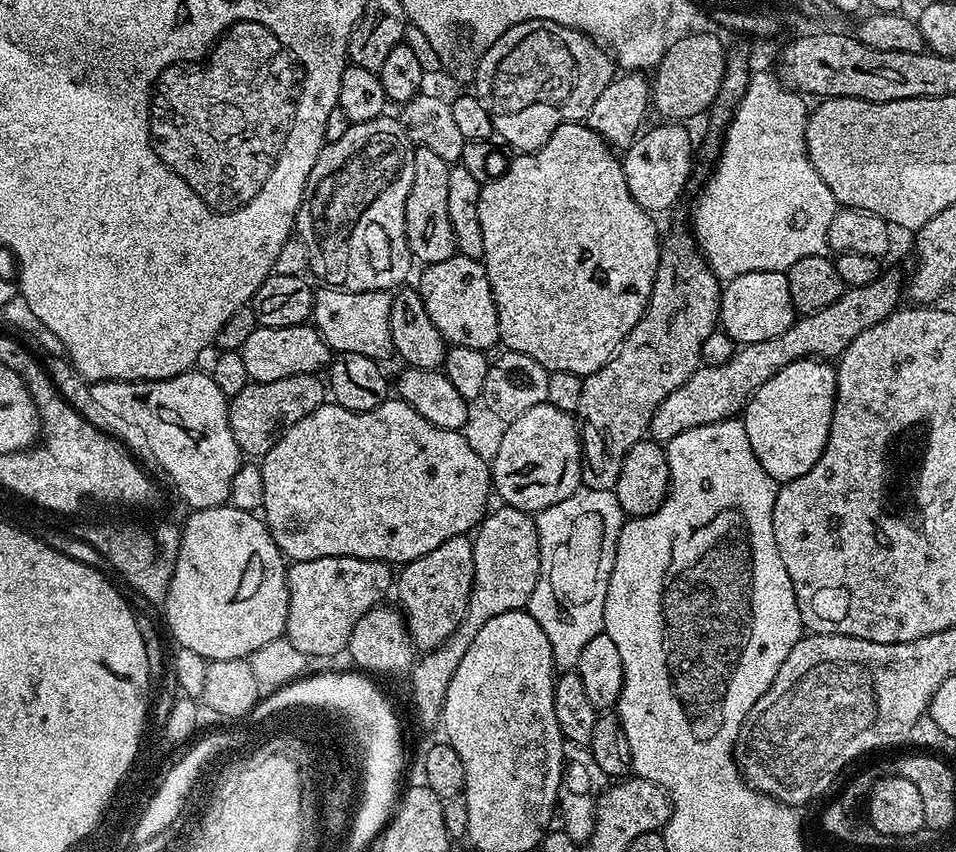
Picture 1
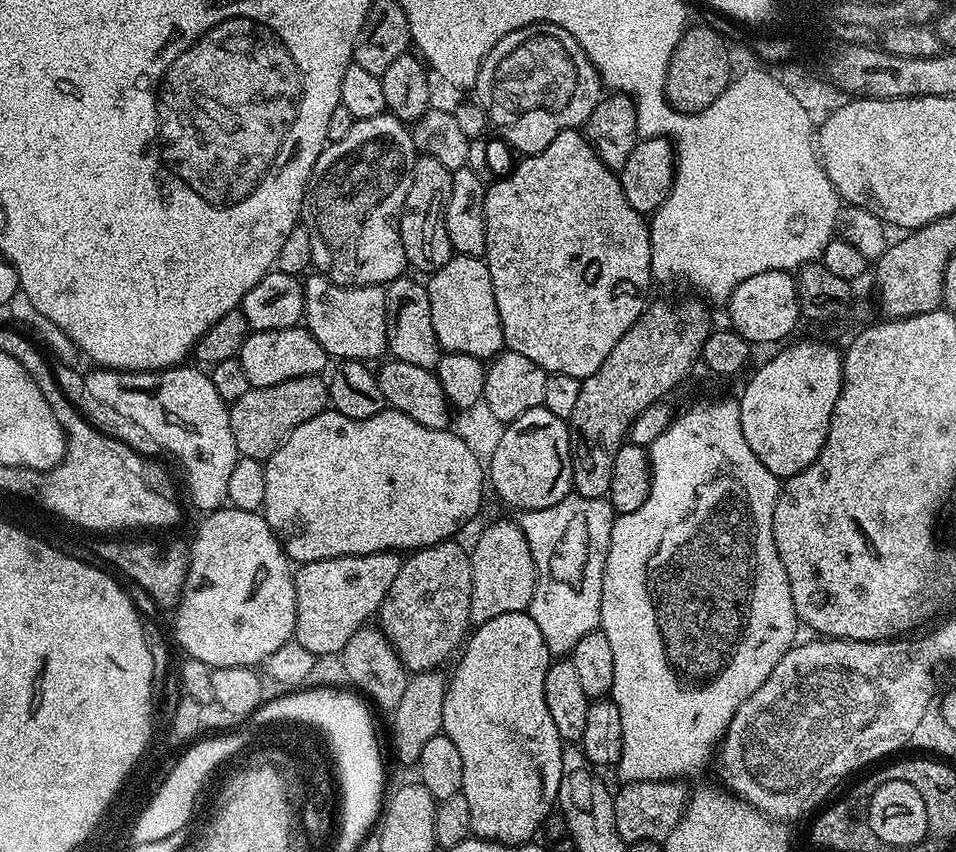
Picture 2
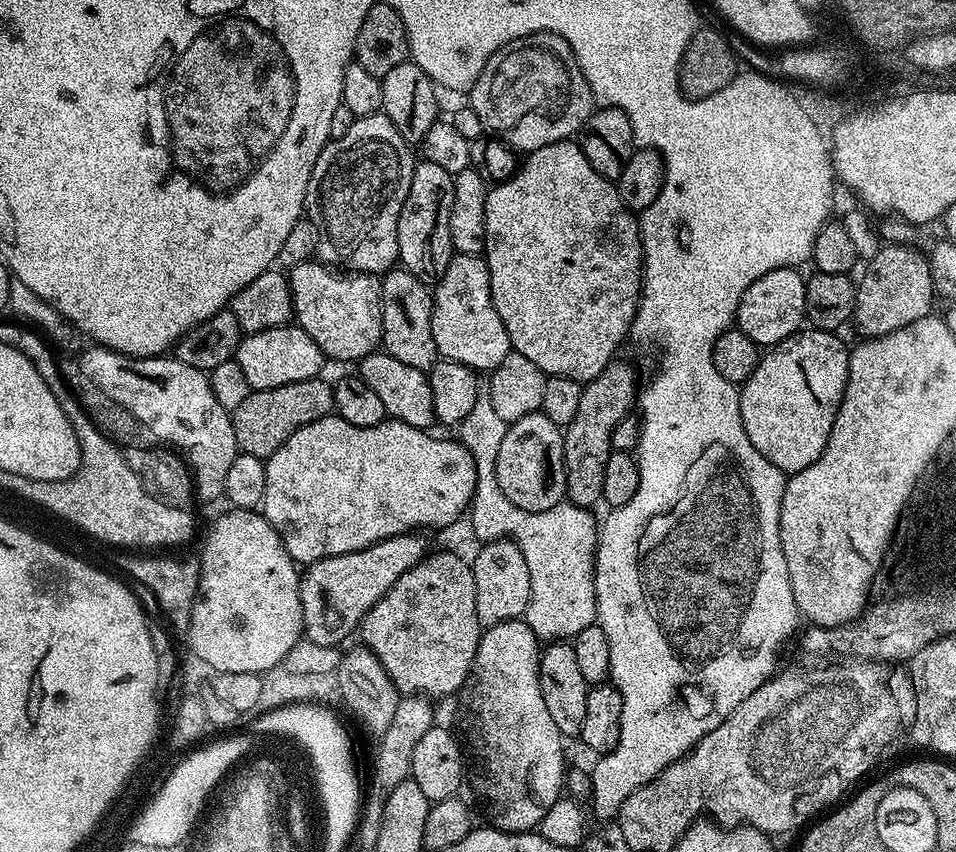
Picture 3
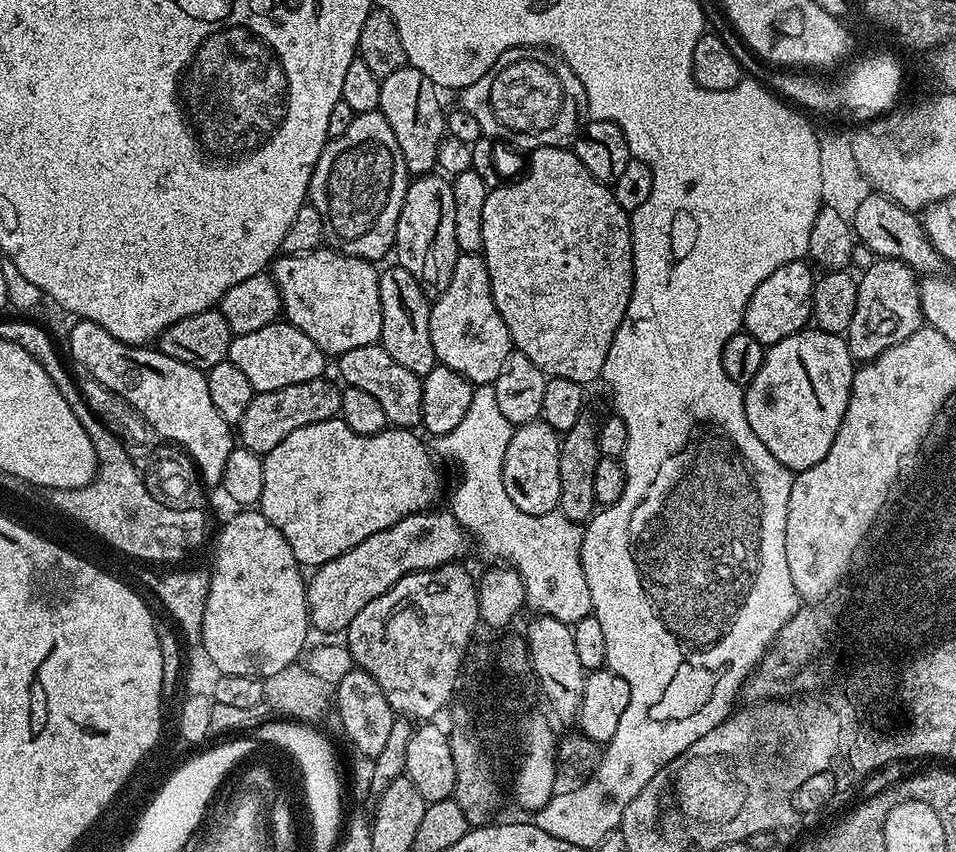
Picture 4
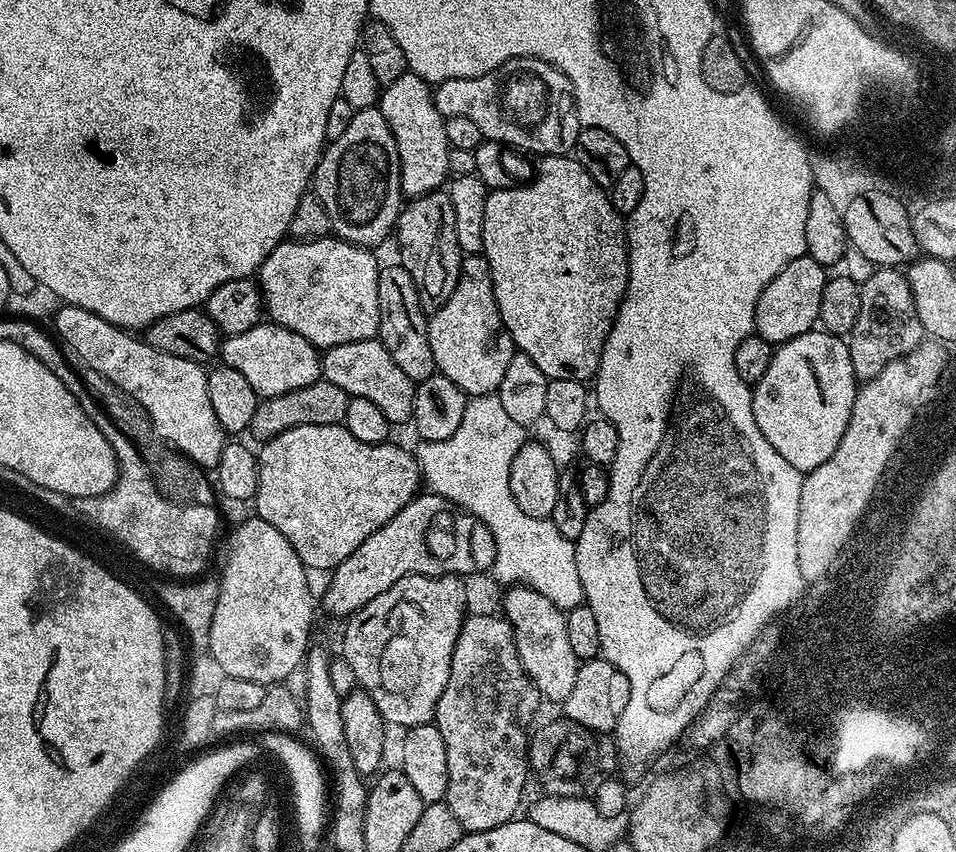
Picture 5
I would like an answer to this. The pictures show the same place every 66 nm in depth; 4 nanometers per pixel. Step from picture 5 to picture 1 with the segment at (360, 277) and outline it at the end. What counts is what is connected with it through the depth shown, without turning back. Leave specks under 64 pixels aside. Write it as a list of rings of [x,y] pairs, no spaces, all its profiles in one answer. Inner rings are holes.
[[[321,287],[312,297],[311,323],[333,353],[366,354],[366,358],[384,362],[393,355],[390,338],[390,306],[393,293],[347,292],[345,288]]]

